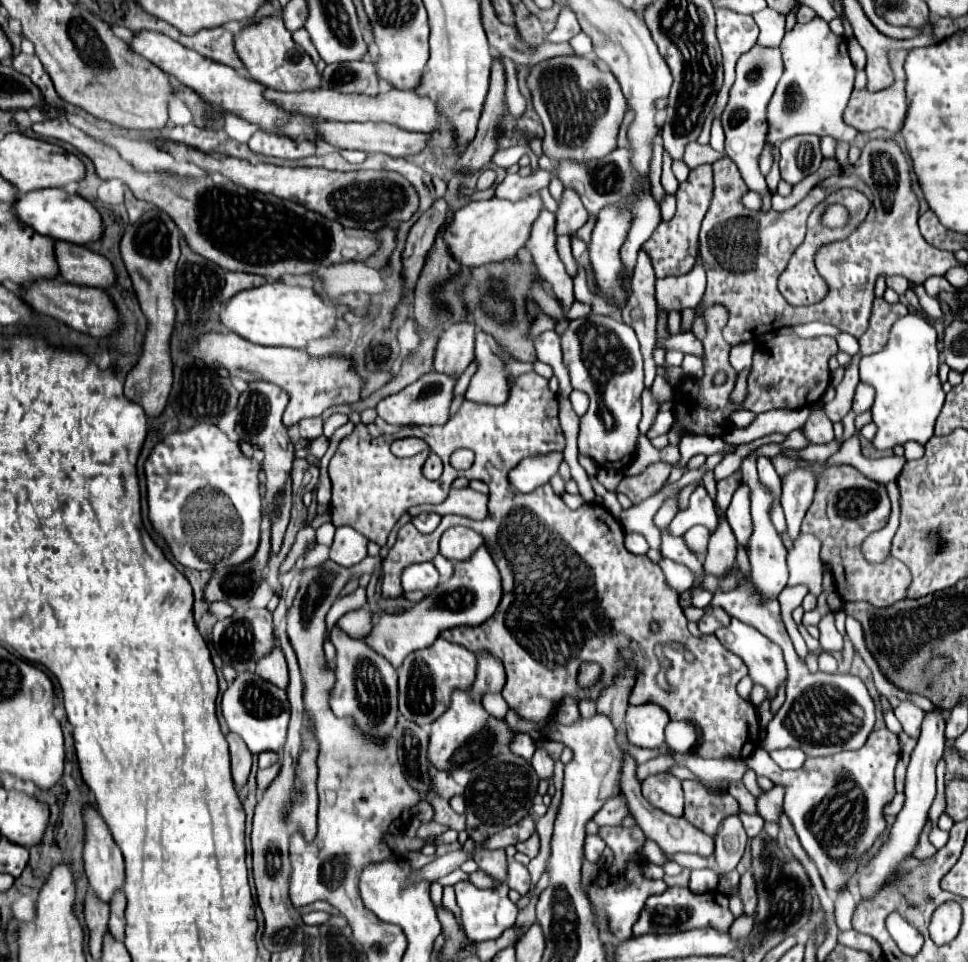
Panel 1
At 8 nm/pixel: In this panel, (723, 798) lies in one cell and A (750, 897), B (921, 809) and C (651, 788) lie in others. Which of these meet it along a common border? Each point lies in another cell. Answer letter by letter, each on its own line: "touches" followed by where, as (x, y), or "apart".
A: apart
B: apart
C: touches (683, 798)

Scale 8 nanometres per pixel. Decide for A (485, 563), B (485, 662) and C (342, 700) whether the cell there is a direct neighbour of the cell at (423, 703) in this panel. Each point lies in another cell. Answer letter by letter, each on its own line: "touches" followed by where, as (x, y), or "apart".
A: touches (419, 649)
B: touches (476, 668)
C: touches (397, 693)

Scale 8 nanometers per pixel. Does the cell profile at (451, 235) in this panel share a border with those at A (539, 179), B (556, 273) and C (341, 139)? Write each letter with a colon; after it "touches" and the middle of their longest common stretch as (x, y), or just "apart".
A: touches (514, 201)
B: touches (531, 228)
C: apart

